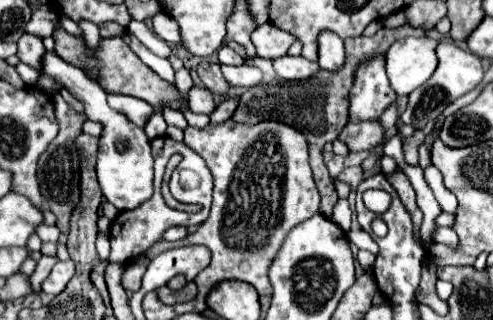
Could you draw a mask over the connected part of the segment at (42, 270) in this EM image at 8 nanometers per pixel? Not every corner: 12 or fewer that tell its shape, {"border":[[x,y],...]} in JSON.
{"border":[[43,256],[31,274],[35,294],[41,292],[41,282],[59,262],[57,256]]}

